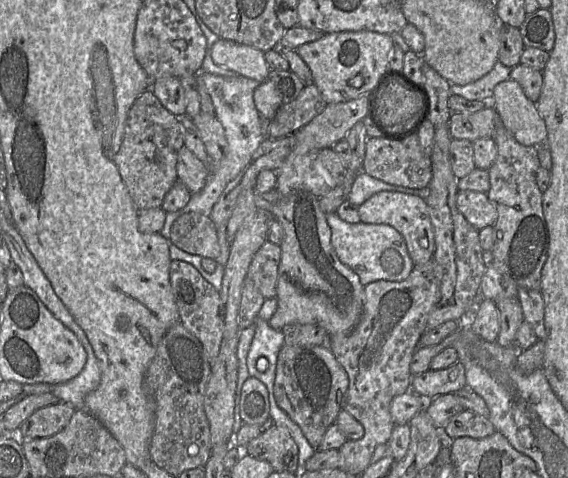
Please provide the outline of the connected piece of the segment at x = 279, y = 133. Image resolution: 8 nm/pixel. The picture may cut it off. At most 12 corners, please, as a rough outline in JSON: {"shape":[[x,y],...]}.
{"shape":[[316,86],[282,104],[268,122],[268,137],[294,134],[326,106]]}

